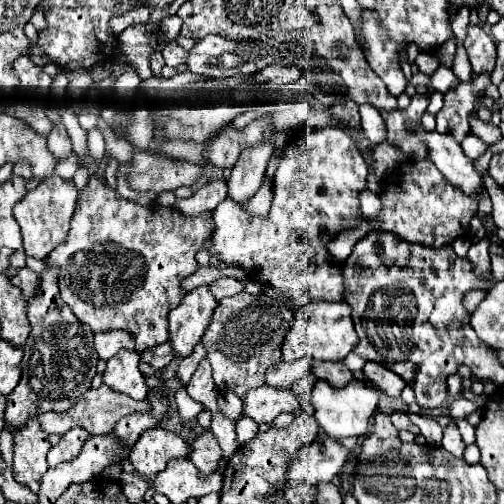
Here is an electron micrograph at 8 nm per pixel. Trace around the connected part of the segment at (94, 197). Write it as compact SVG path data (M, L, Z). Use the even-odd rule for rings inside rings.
M97 177L81 191L79 209L71 217L71 229L67 241L49 253L49 265L59 267L59 289L61 299L71 307L75 317L89 325L95 333L125 329L135 339L135 353L143 353L155 345L169 339L167 315L181 303L185 293L181 291L181 281L193 275L199 265L195 261L197 251L215 231L213 213L201 213L197 217L187 217L179 209L139 205L121 199L113 189L101 183Z

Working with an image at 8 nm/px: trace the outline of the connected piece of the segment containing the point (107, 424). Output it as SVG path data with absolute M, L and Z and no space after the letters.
M101 385L99 389L87 389L87 393L83 393L83 397L79 397L79 401L67 409L67 411L47 411L43 415L39 415L37 419L41 421L41 427L45 433L59 433L63 435L65 431L69 431L71 427L79 425L83 427L85 431L89 431L91 435L103 435L103 433L109 433L113 431L115 423L125 417L125 415L131 415L131 413L137 413L137 411L147 411L149 409L149 403L147 401L131 401L131 397L127 395L121 395L121 393L115 393L111 389L107 389L107 385Z

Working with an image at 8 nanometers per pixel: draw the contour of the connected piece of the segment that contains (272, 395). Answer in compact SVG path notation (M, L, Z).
M269 385L251 389L243 399L243 413L255 423L271 423L281 413L293 413L299 407L291 389L271 389Z

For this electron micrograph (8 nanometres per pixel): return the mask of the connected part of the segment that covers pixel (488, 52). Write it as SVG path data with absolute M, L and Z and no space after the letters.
M469 27L467 39L465 39L465 49L473 67L473 73L491 73L495 69L495 59L497 59L497 47L495 41L489 35L487 27Z

